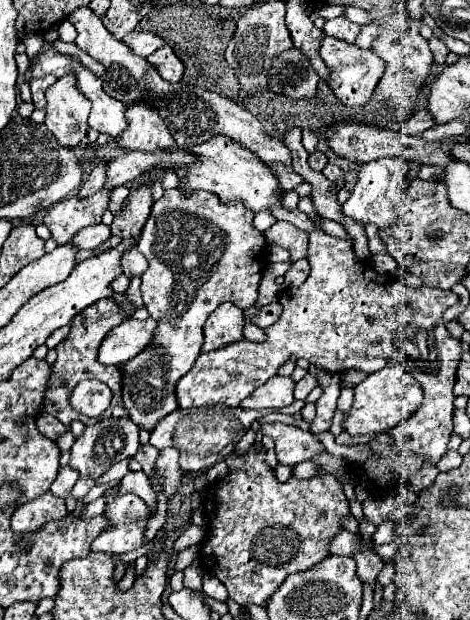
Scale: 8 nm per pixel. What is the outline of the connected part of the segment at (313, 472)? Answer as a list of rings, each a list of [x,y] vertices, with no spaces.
[[[308,460],[297,464],[293,469],[293,475],[299,479],[306,479],[319,475],[321,467],[313,460]]]

